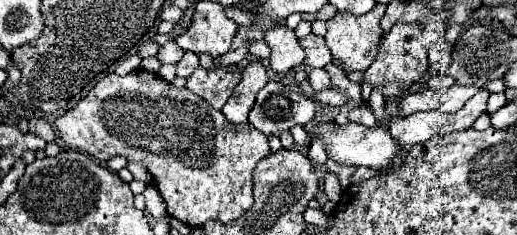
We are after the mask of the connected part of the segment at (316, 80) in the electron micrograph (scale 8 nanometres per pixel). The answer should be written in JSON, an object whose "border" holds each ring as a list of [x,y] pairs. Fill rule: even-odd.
{"border":[[[312,69],[308,79],[310,79],[310,85],[314,91],[324,91],[330,87],[330,75],[324,69]]]}

